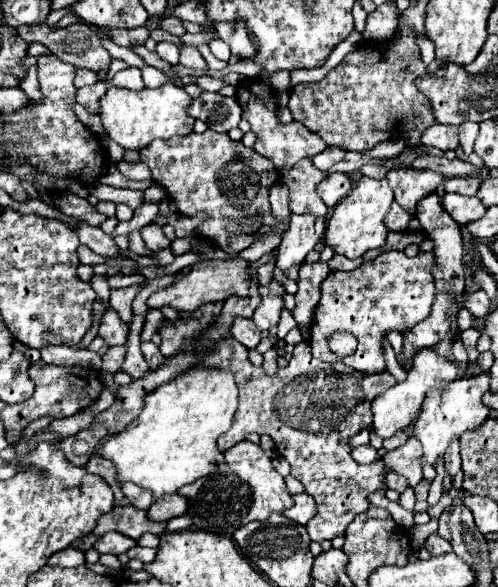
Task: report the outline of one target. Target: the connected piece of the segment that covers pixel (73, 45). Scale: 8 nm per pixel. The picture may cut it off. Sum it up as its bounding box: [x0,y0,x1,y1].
[16,24,112,72]

